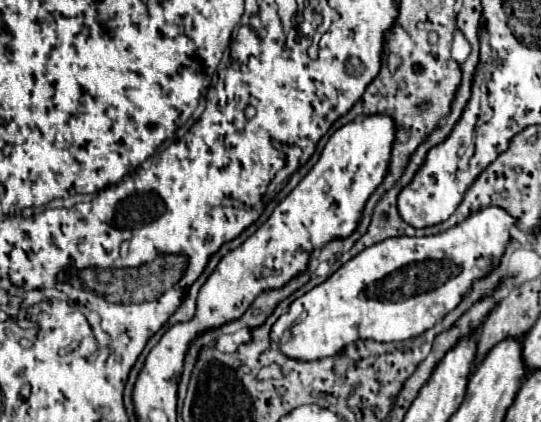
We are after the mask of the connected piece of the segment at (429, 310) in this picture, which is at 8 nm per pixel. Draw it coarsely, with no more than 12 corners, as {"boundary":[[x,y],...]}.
{"boundary":[[481,209],[389,237],[271,327],[295,361],[433,327],[501,259],[515,221]]}

